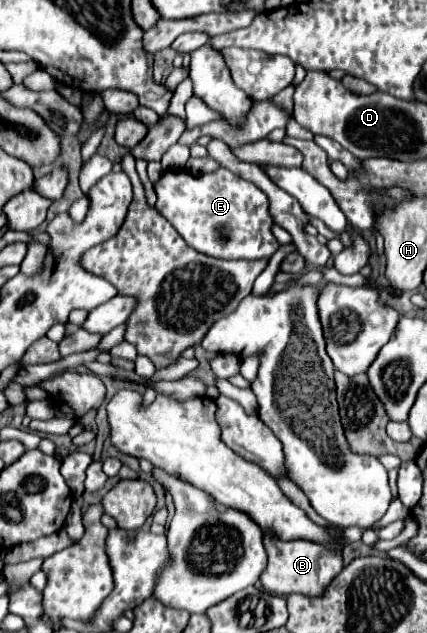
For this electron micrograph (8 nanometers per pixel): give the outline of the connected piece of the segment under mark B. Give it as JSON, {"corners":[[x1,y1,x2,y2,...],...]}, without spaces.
{"corners":[[264,535,264,547,268,553,268,567,264,569,260,583,264,593,288,597,292,593,300,593,304,597,320,597,328,589,330,581,344,569,342,557,338,553,328,553,322,545,310,541,276,541,276,537]]}

